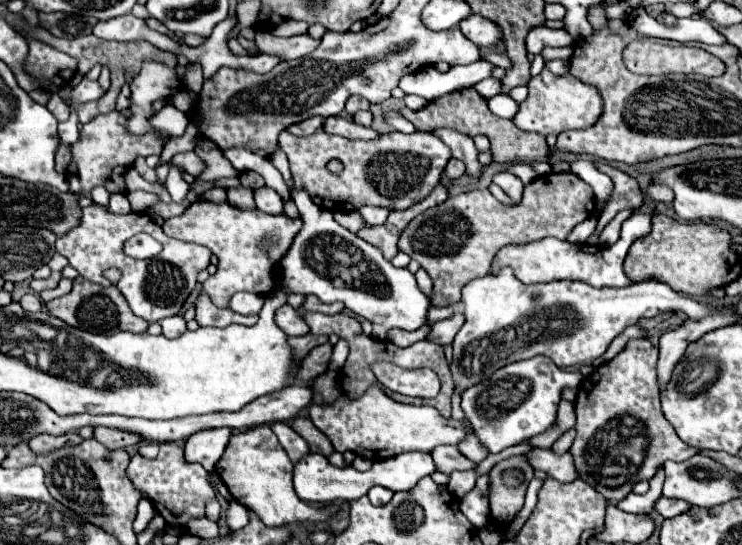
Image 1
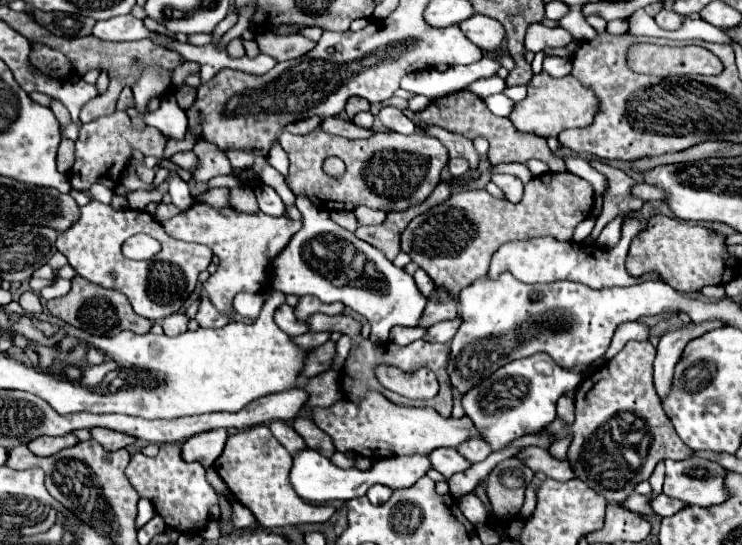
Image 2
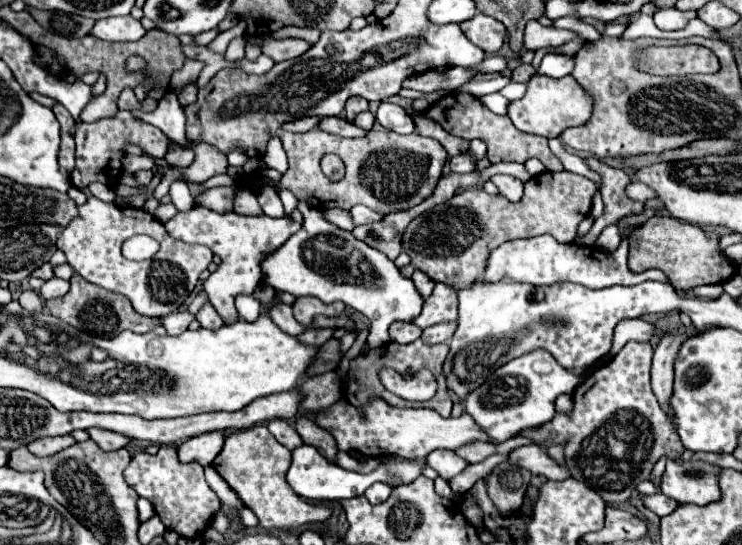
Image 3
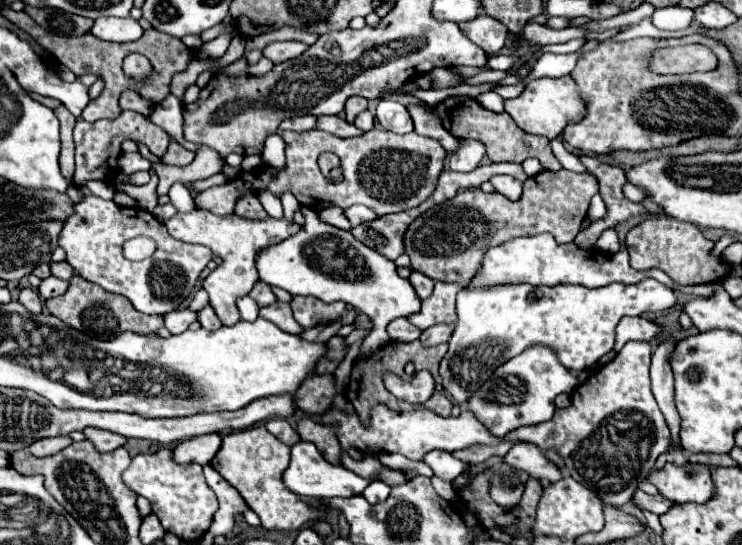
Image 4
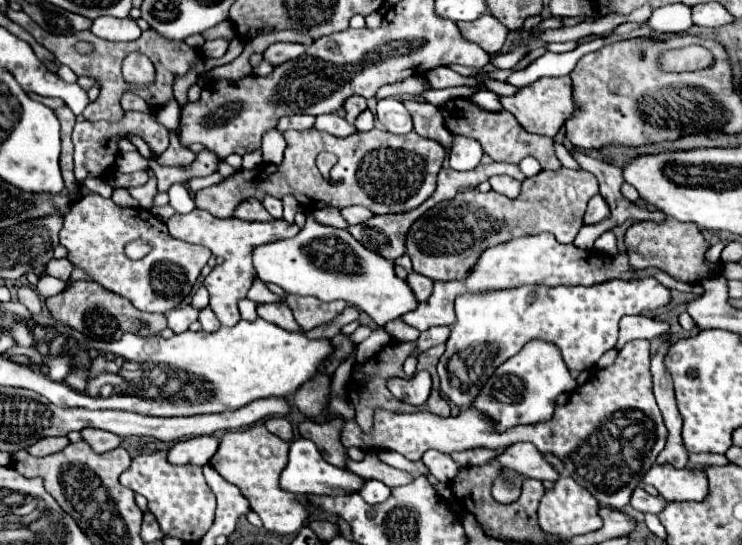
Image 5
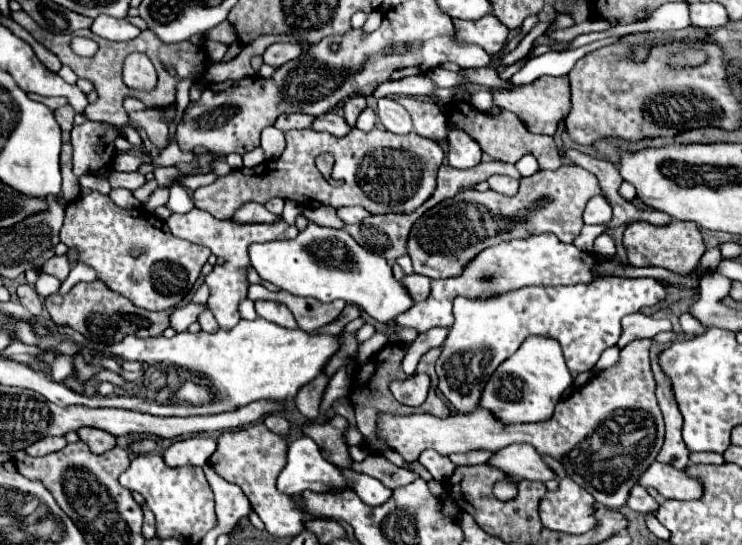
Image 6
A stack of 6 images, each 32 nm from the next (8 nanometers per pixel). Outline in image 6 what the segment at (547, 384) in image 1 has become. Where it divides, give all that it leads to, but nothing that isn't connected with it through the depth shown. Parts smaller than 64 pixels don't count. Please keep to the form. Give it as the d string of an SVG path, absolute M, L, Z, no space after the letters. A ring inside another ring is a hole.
M528 336L518 352L504 360L490 376L480 406L488 408L506 424L544 422L554 414L554 406L568 386L572 386L572 376L564 364L560 344L554 338Z

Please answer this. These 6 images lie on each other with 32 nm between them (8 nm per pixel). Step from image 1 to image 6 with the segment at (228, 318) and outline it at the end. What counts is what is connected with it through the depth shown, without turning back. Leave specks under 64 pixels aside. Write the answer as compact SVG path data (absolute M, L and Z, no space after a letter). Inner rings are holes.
M210 310L202 312L202 314L198 316L198 322L200 322L200 326L202 326L204 332L216 332L216 330L218 330L218 324L216 324L214 316L210 314Z

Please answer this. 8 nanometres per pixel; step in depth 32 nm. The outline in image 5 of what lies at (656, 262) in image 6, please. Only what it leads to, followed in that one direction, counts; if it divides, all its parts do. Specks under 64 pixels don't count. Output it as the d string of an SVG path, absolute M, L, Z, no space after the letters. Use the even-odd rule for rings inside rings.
M668 218L662 224L654 222L636 222L626 230L624 244L628 250L630 266L632 268L660 268L674 276L680 282L700 282L702 278L716 272L716 266L708 266L704 262L704 254L708 250L708 242L704 240L702 232L692 222L678 222Z

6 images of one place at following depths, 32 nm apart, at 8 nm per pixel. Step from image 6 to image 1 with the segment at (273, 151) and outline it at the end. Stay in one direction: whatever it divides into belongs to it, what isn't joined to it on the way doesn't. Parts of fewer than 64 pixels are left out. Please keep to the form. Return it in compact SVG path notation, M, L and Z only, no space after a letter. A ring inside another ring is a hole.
M276 148L272 152L270 162L284 176L304 222L302 230L292 240L288 252L278 262L276 288L284 290L286 294L314 294L328 304L342 302L346 308L364 316L372 324L372 338L376 340L386 340L388 330L394 326L400 326L404 330L416 330L424 326L430 300L418 290L414 274L410 274L406 268L392 266L392 262L386 260L378 248L360 240L350 230L342 228L332 218L330 210L318 208L308 194L304 194L302 190L294 190L290 186L288 158L282 148Z

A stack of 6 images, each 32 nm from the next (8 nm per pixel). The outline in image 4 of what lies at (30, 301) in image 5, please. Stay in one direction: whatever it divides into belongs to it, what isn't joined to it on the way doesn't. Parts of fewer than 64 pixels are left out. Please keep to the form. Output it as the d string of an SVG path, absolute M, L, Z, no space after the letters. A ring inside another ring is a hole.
M22 288L18 300L20 300L20 304L24 304L26 310L32 312L34 316L42 312L42 298L40 298L40 294L38 294L34 288Z

